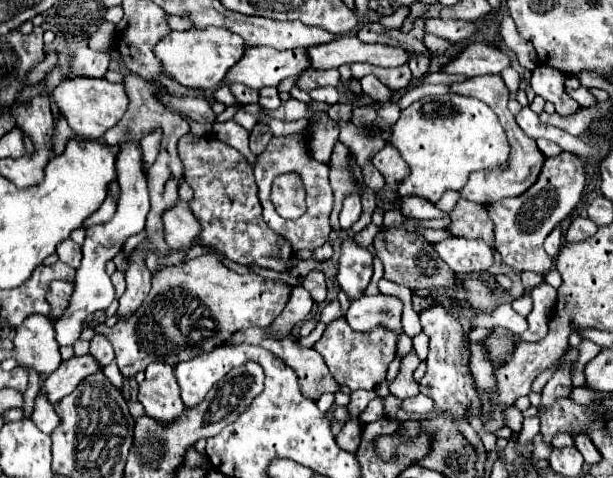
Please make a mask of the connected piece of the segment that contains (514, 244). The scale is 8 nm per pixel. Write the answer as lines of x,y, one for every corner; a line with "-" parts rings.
562,152
556,158
548,158
540,172
538,182
518,198
504,198
488,206
488,218
494,224
494,248
500,252
502,262
518,272
548,274
552,258
544,252
544,238
572,212
580,202
584,190
584,168
582,160
570,152

